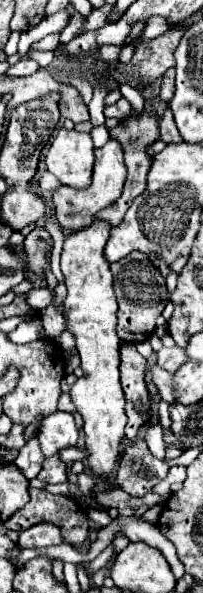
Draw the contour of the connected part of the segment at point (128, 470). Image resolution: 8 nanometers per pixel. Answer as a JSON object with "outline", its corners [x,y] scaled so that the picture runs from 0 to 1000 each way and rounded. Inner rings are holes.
{"outline":[[[660,740],[660,747],[631,747],[591,784],[571,794],[581,818],[640,831],[650,838],[700,838],[719,828],[749,825],[759,804],[798,808],[828,801],[828,777],[768,774],[739,761],[709,740]]]}

